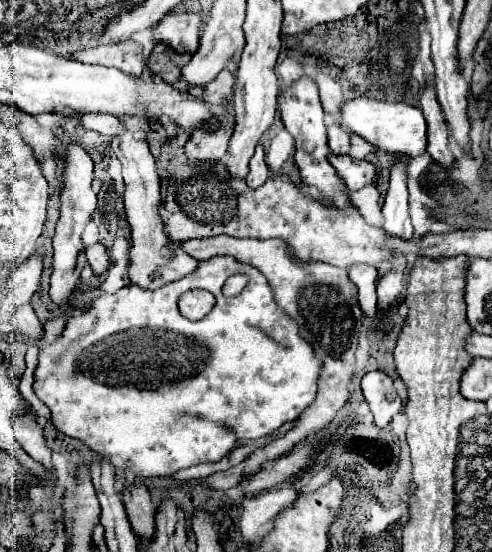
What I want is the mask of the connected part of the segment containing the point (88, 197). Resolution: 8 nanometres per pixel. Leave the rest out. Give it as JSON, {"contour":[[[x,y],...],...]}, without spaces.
{"contour":[[[72,143],[66,147],[64,153],[64,175],[62,175],[62,193],[60,193],[60,219],[56,223],[56,233],[52,237],[54,243],[54,271],[50,277],[50,297],[54,299],[54,303],[64,305],[68,301],[68,297],[72,295],[78,279],[80,279],[80,271],[86,263],[84,259],[84,245],[82,245],[82,231],[86,227],[88,217],[94,213],[96,209],[96,195],[92,191],[92,171],[94,171],[94,163],[90,159],[90,155],[86,153],[86,149],[82,149],[80,145]]]}

